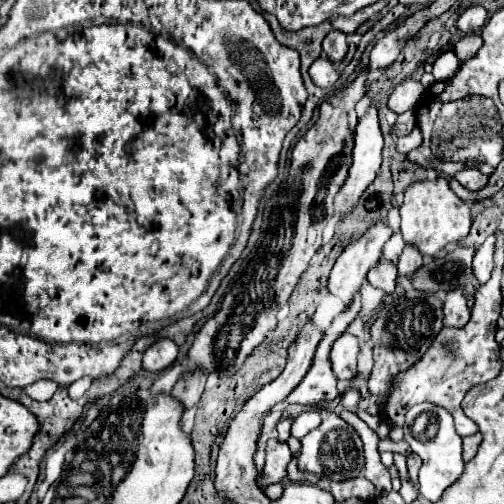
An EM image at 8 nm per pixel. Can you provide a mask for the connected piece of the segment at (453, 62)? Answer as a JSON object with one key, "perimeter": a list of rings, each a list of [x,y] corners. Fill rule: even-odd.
{"perimeter":[[[446,50],[436,58],[436,62],[432,66],[432,76],[436,80],[448,80],[458,70],[458,66],[460,66],[460,60],[458,60],[456,52],[454,50]]]}

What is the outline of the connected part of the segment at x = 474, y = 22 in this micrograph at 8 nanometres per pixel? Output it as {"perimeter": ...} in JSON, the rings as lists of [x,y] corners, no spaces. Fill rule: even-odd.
{"perimeter":[[[470,6],[466,8],[460,18],[458,18],[458,28],[464,32],[464,34],[474,34],[474,32],[480,32],[484,22],[486,22],[488,14],[486,14],[486,8],[484,6]]]}

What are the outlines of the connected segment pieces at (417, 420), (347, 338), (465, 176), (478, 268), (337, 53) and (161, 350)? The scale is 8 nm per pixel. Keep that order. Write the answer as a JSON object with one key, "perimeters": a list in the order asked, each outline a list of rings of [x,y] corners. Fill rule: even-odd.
{"perimeters":[[[[416,404],[406,414],[404,426],[404,440],[410,444],[412,452],[422,458],[418,492],[428,502],[438,502],[448,486],[452,486],[464,474],[464,460],[462,460],[462,438],[454,430],[452,416],[436,406],[436,404]]],[[[344,332],[330,350],[330,362],[336,378],[352,380],[356,376],[356,356],[358,356],[358,338]]],[[[464,168],[460,172],[454,174],[454,178],[468,190],[480,190],[486,182],[488,182],[488,176],[484,176],[480,170],[476,168]]],[[[488,236],[486,242],[476,250],[476,256],[474,256],[474,262],[472,262],[472,272],[478,280],[478,284],[486,284],[488,278],[490,278],[490,272],[492,272],[492,266],[494,266],[494,260],[492,260],[494,242],[496,242],[496,238]]],[[[332,30],[326,34],[324,42],[322,42],[322,50],[324,54],[336,62],[336,60],[342,60],[346,50],[348,50],[348,44],[346,44],[346,34],[344,32],[338,32],[338,30]]],[[[158,338],[152,346],[146,348],[142,366],[148,372],[158,372],[168,368],[178,356],[178,344],[172,338]]]]}

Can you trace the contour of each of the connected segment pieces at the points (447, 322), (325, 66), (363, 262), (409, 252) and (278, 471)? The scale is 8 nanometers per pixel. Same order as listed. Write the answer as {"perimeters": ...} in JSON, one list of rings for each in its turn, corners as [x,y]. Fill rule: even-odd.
{"perimeters":[[[[456,288],[446,294],[444,300],[444,326],[462,328],[470,320],[470,308],[464,288]]],[[[320,56],[320,58],[316,58],[316,60],[312,62],[312,66],[310,66],[310,76],[312,76],[312,82],[314,82],[316,86],[320,86],[320,88],[330,88],[330,86],[336,84],[336,80],[338,80],[340,74],[334,70],[334,66],[332,66],[332,62],[330,62],[328,58]]],[[[376,220],[338,256],[328,280],[328,290],[338,296],[346,306],[352,302],[352,296],[360,290],[362,282],[366,280],[366,272],[380,260],[382,246],[390,236],[392,228],[386,222]]],[[[404,246],[400,258],[398,258],[398,274],[400,276],[412,276],[414,270],[418,270],[422,264],[422,254],[420,250],[416,250],[416,246]]],[[[272,438],[268,440],[266,446],[266,466],[264,466],[264,476],[262,484],[272,484],[272,482],[282,482],[286,478],[286,468],[290,462],[290,448],[286,442]]]]}

